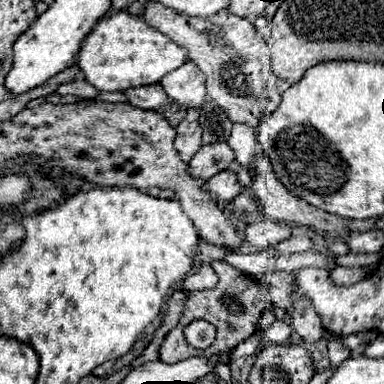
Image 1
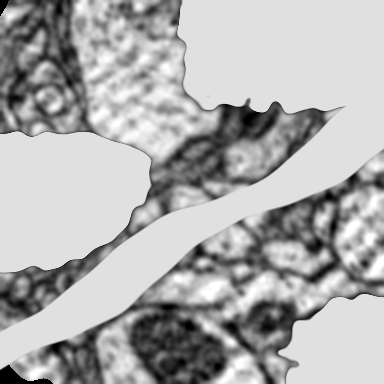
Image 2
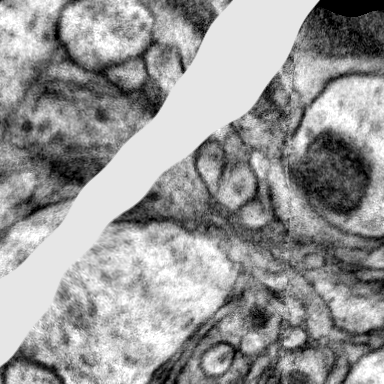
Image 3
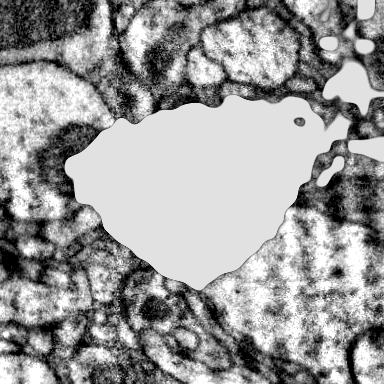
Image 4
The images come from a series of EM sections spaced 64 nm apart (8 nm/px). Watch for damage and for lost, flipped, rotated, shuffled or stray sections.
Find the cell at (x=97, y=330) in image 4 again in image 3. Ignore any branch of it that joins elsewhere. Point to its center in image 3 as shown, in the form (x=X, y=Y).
(x=292, y=338)

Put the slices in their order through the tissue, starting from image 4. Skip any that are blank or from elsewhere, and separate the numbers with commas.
4, 1, 3, 2

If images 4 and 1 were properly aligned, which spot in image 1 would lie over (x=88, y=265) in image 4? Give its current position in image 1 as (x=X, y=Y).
(x=300, y=265)

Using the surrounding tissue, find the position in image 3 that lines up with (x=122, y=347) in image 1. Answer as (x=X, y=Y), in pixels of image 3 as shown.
(x=139, y=383)

